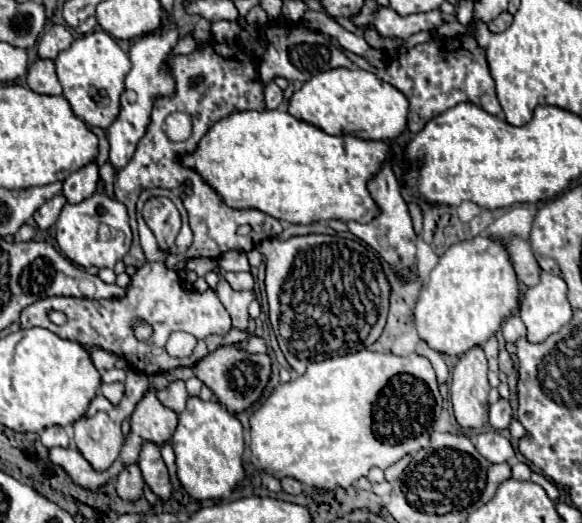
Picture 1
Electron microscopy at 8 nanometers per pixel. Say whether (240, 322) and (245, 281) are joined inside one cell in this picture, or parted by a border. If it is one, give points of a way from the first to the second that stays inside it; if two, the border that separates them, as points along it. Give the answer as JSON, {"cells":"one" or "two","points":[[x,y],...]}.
{"cells":"two","points":[[222,275],[224,276],[224,279],[228,281],[229,286],[232,287],[234,291],[247,291],[256,289]]}

